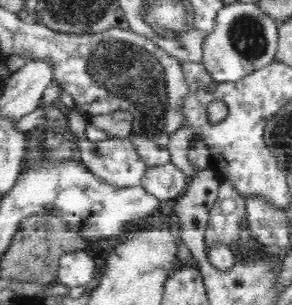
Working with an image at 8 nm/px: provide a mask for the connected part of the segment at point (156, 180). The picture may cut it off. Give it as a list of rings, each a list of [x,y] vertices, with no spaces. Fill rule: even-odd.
[[[172,162],[149,167],[146,170],[142,187],[159,200],[169,200],[182,196],[189,179]]]

